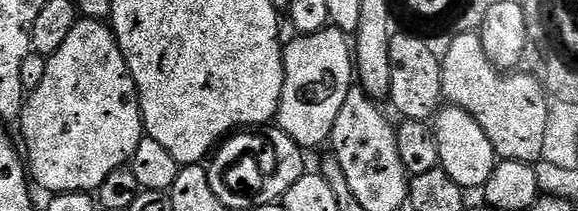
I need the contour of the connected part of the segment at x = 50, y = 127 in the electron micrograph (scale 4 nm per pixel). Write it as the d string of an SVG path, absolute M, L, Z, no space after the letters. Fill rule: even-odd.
M83 18L72 24L59 48L46 57L43 77L36 82L31 97L23 104L23 113L19 116L19 136L23 139L21 152L25 157L25 171L30 183L44 188L47 194L90 193L99 188L109 174L120 171L135 151L137 120L132 109L131 112L127 109L127 96L123 93L124 77L121 72L119 77L118 70L111 65L107 44L109 48L109 32L102 23Z

